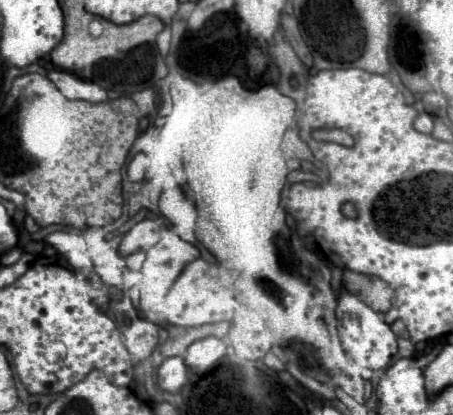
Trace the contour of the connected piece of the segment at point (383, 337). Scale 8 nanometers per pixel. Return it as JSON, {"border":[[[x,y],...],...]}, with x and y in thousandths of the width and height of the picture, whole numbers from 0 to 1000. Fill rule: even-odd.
{"border":[[[755,692],[751,711],[746,711],[742,769],[746,769],[751,827],[781,860],[786,880],[817,884],[817,889],[843,889],[865,870],[865,860],[879,846],[879,827],[874,827],[874,807],[865,802],[861,783],[848,773],[848,754],[817,745],[781,706],[773,706]]]}

